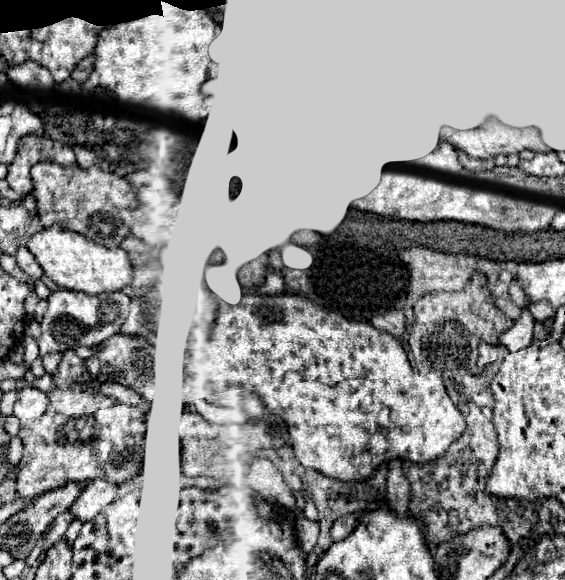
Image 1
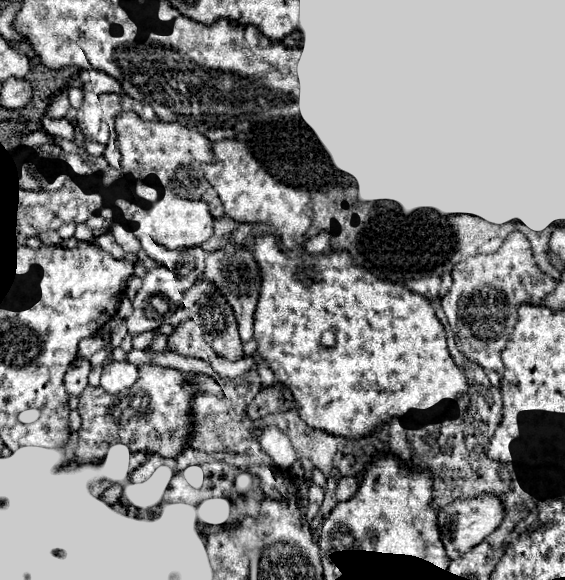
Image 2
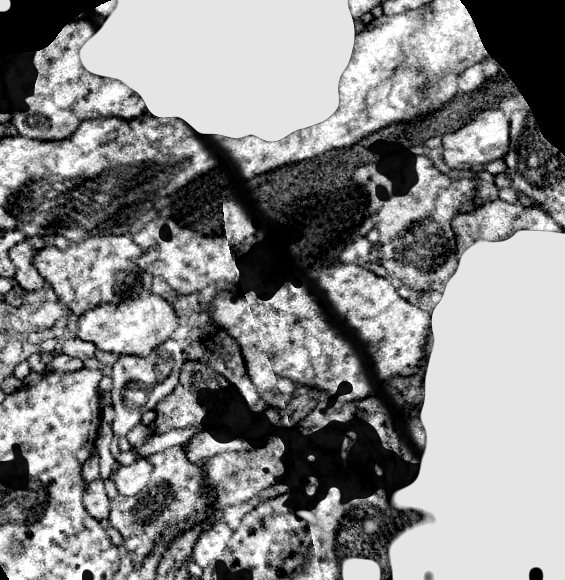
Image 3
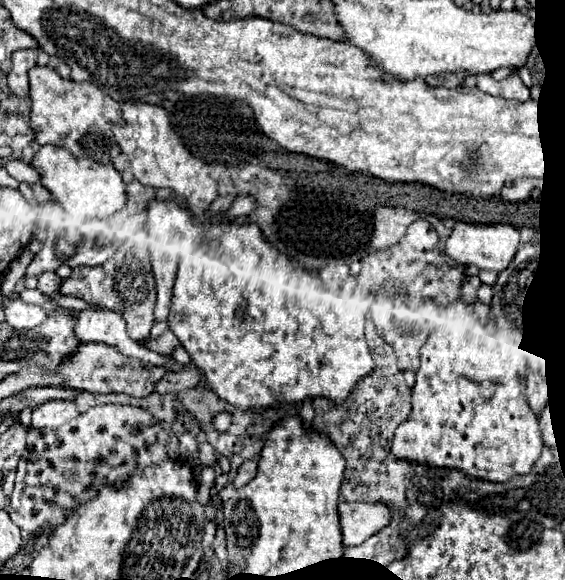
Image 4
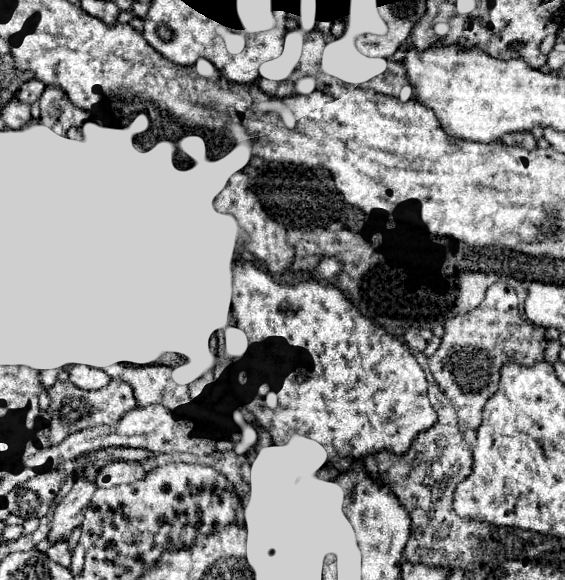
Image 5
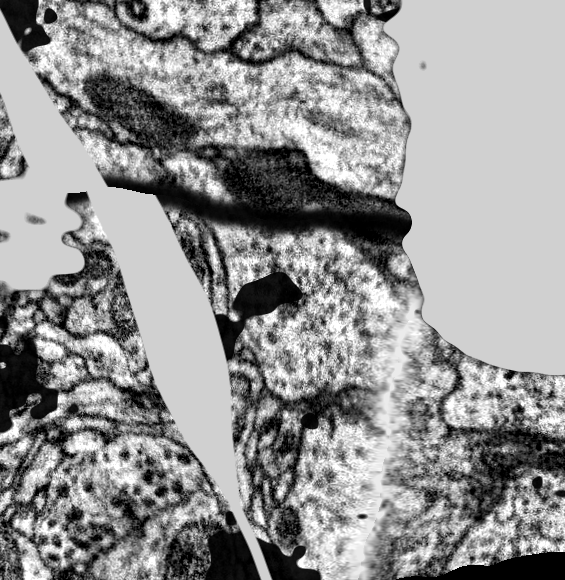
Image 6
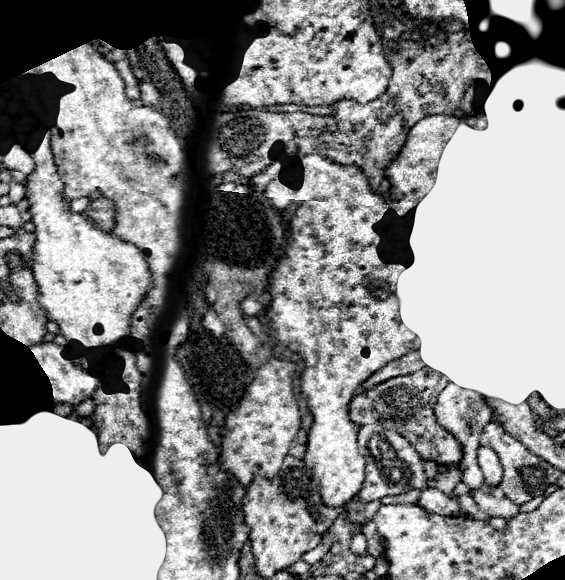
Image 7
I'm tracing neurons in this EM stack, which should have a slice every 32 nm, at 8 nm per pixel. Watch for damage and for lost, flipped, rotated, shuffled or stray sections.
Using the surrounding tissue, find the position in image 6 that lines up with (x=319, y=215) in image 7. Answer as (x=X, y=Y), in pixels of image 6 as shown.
(x=368, y=288)

